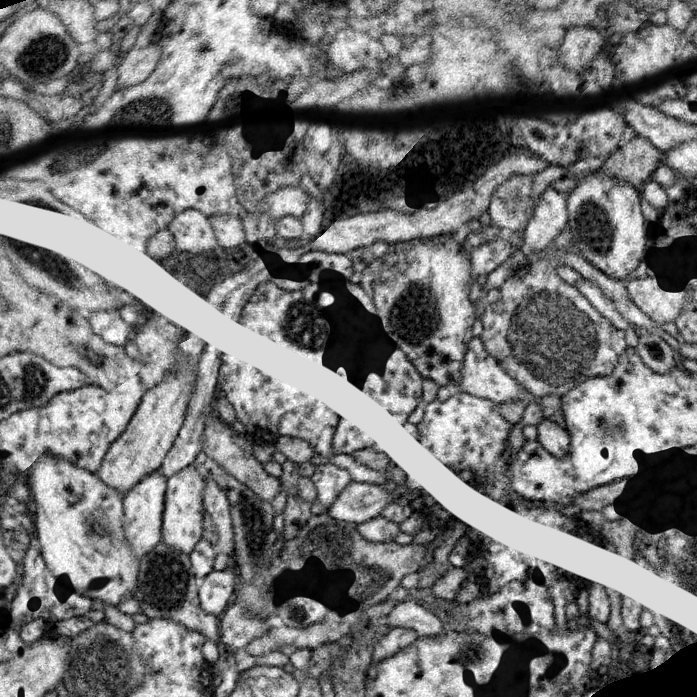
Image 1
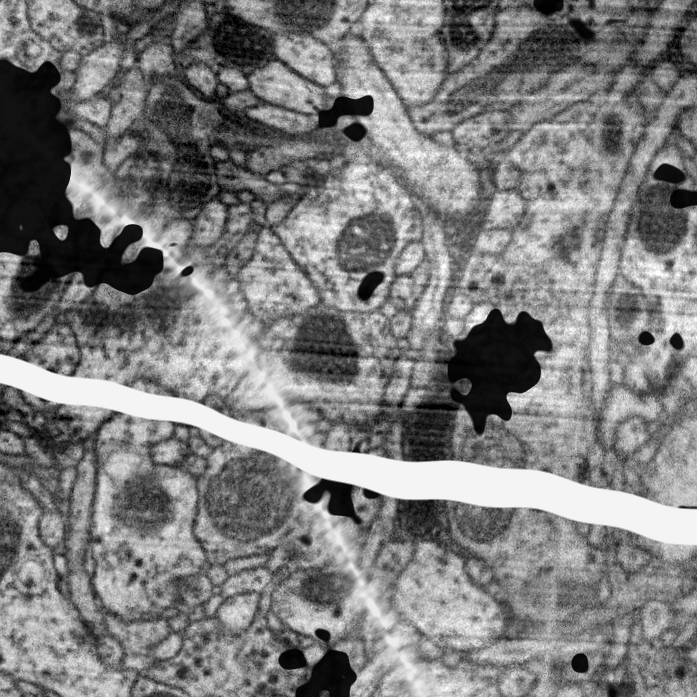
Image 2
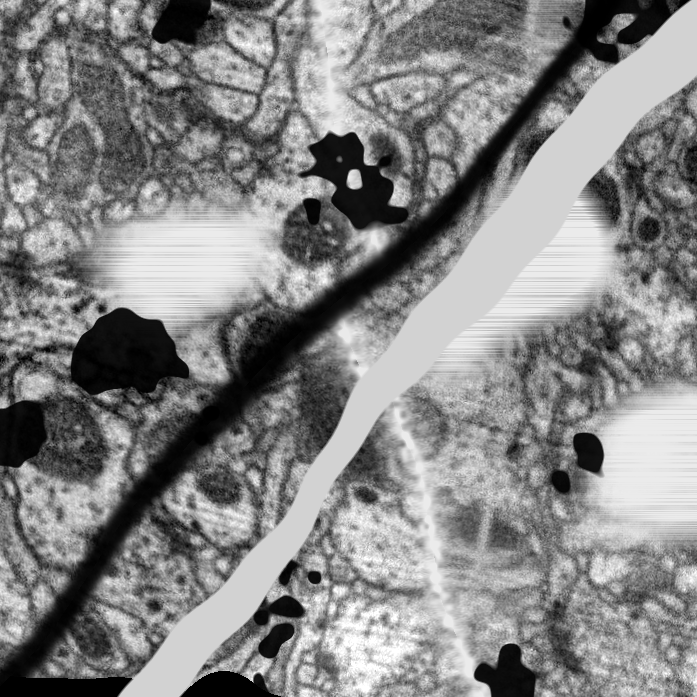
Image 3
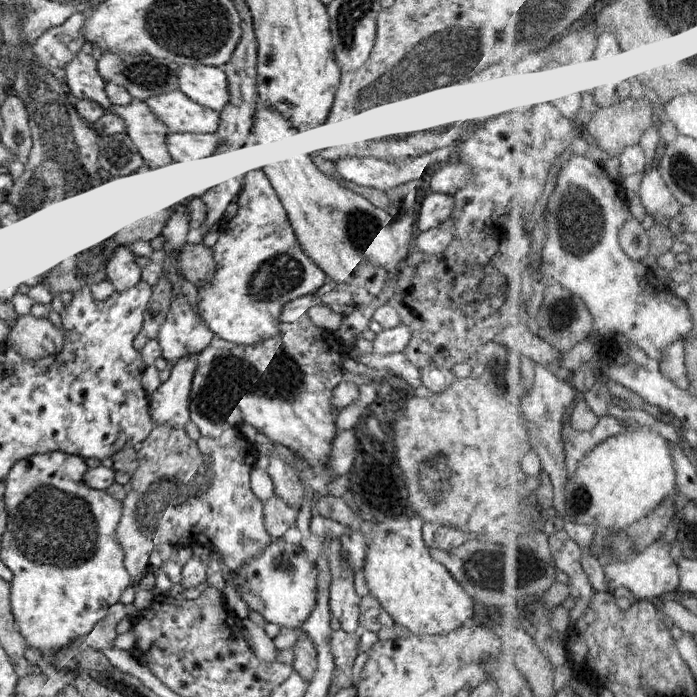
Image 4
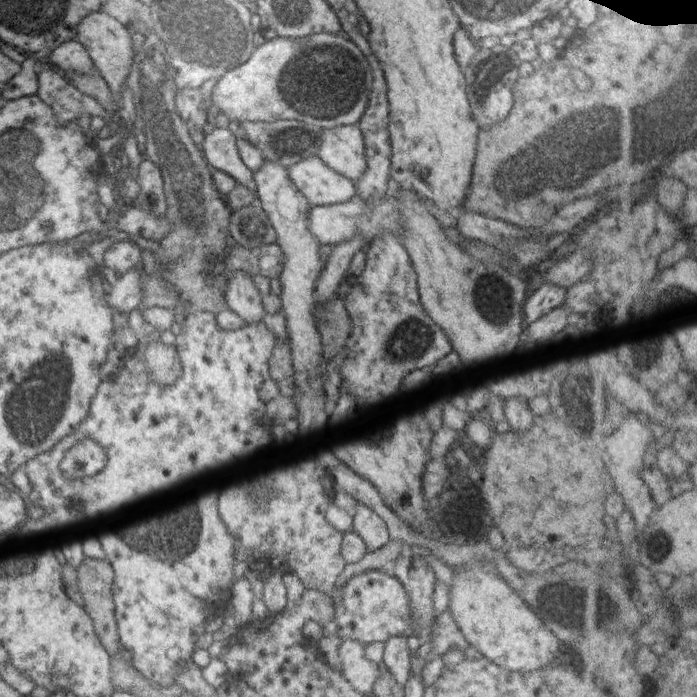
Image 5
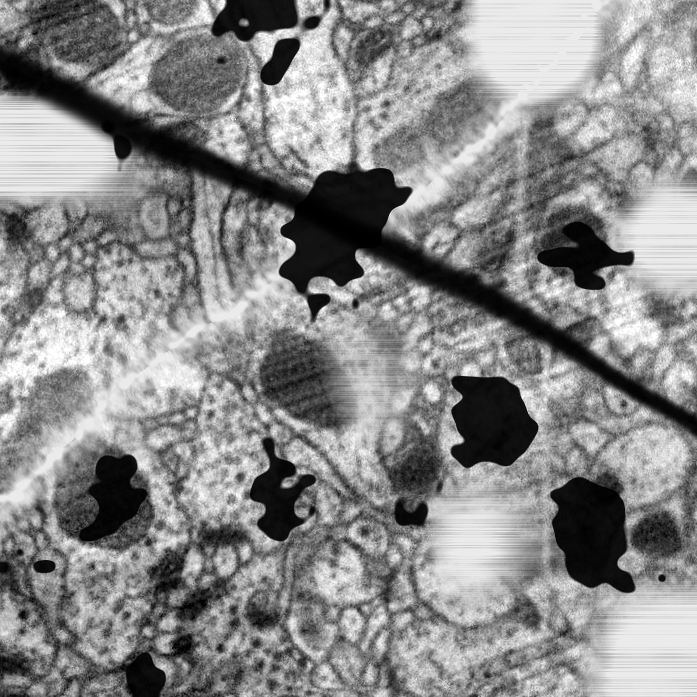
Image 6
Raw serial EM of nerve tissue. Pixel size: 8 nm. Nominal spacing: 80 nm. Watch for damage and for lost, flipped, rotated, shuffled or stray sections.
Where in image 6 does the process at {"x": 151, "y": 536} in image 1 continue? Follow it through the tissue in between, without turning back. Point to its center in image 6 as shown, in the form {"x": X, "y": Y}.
{"x": 226, "y": 139}

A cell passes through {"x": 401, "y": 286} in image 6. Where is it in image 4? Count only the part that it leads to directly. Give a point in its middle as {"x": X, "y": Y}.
{"x": 359, "y": 282}

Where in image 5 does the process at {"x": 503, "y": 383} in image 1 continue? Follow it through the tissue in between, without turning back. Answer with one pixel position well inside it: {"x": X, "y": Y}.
{"x": 287, "y": 209}

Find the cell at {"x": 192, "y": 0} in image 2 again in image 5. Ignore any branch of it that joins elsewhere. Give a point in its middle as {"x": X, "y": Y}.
{"x": 221, "y": 153}

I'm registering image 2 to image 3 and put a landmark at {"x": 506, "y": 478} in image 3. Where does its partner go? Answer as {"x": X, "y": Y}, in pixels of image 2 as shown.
{"x": 568, "y": 537}

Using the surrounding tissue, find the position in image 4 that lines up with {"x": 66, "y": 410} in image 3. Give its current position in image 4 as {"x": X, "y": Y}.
{"x": 60, "y": 502}

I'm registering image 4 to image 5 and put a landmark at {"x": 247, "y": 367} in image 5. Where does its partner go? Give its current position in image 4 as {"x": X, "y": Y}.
{"x": 124, "y": 323}

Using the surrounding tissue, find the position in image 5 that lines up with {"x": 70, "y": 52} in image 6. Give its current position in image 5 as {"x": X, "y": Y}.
{"x": 196, "y": 50}

